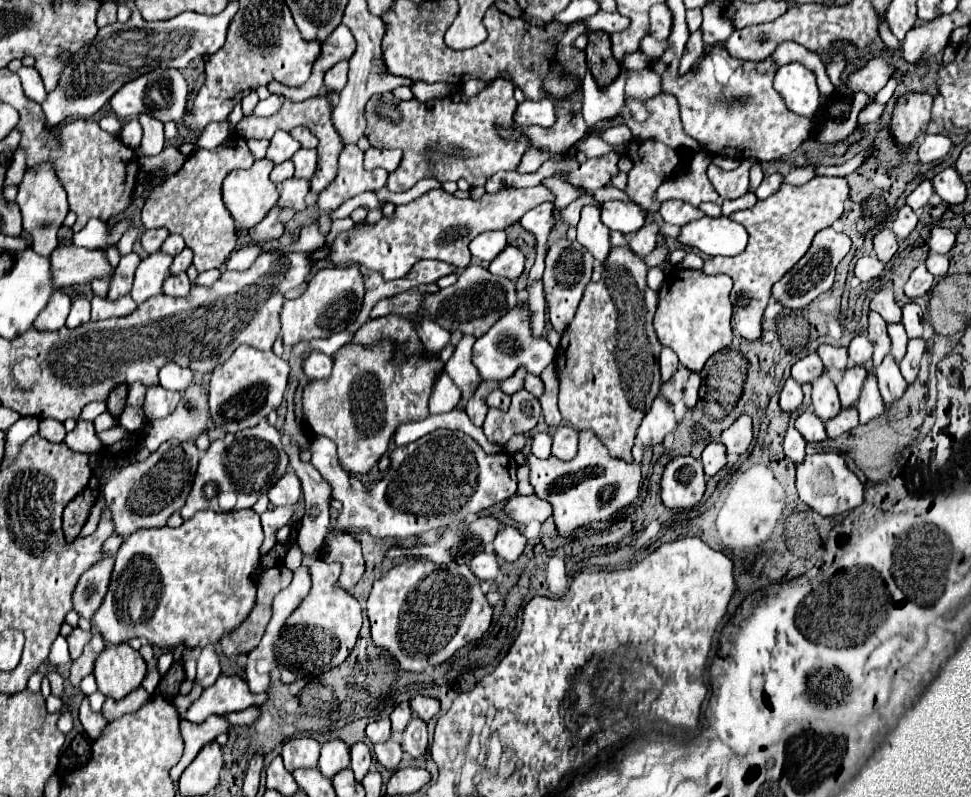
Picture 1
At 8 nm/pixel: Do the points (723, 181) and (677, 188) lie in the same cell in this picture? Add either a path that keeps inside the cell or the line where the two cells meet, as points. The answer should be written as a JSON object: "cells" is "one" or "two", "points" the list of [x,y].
{"cells":"two","points":[[712,163],[708,167],[708,169],[706,169],[706,175],[709,177],[710,183],[713,184],[715,190],[718,192],[720,200]]}

